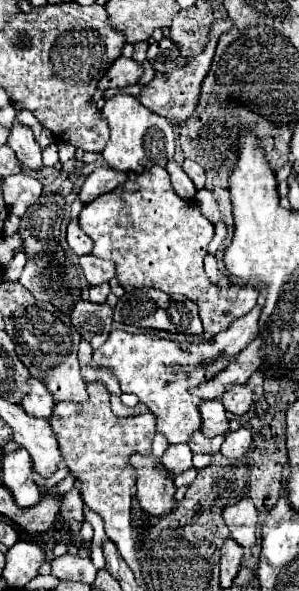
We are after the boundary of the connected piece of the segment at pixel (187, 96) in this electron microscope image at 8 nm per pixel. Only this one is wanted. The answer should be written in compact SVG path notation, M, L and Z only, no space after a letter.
M218 18L212 22L212 28L210 28L210 40L204 48L202 54L196 56L196 62L192 62L190 66L184 66L184 70L172 70L172 72L166 72L166 74L158 74L156 72L156 78L144 86L144 90L140 92L138 100L152 112L164 116L166 120L170 120L172 124L182 124L186 122L188 118L194 116L196 112L196 106L198 106L198 100L200 100L200 88L202 88L202 82L210 70L212 64L214 50L216 50L216 44L218 44L218 38L220 34L224 34L226 30L232 28L232 20L230 18Z

